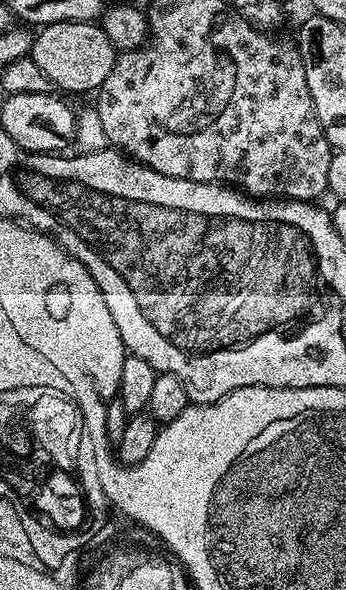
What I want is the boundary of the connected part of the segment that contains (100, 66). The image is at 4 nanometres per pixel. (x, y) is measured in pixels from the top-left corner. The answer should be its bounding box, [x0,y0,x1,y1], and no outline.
[30,21,116,94]

